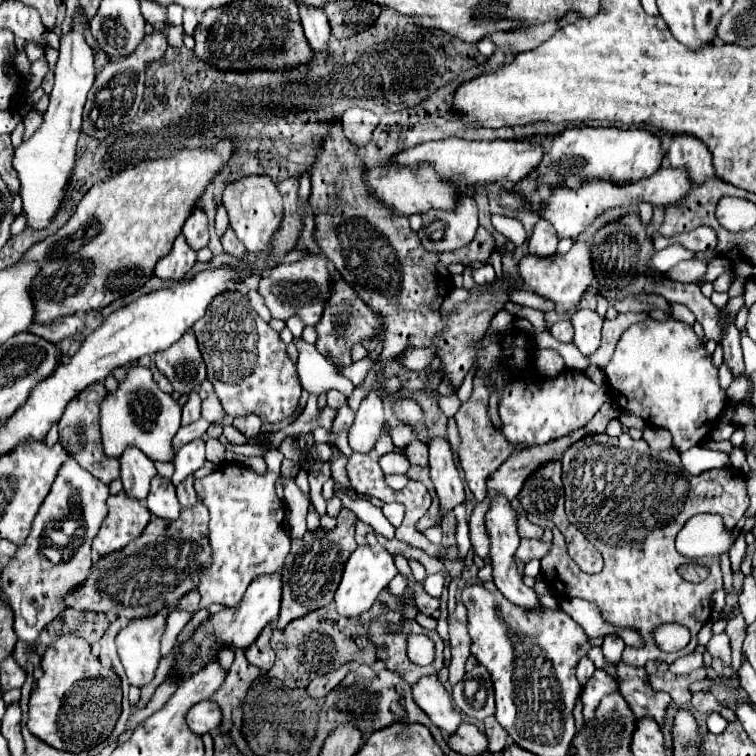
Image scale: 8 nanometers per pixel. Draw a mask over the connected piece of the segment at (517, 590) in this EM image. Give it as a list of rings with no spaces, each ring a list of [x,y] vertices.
[[[497,496],[485,516],[485,524],[487,524],[487,532],[491,536],[491,560],[493,560],[493,578],[495,578],[495,584],[499,588],[499,592],[513,604],[525,608],[525,610],[537,610],[541,608],[541,602],[539,602],[539,596],[535,594],[533,588],[525,586],[521,576],[517,574],[517,566],[515,566],[515,550],[519,546],[519,534],[517,534],[517,528],[515,528],[515,512],[511,510],[509,506],[509,500]]]

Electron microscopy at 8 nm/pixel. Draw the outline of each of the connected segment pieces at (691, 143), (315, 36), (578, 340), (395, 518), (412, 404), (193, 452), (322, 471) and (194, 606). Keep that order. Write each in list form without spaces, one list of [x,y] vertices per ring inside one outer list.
[[[675,136],[671,138],[671,146],[667,152],[667,160],[673,168],[685,168],[689,180],[699,186],[705,180],[715,178],[715,168],[711,164],[711,152],[703,142],[693,136]]]
[[[299,4],[299,16],[301,16],[301,24],[303,24],[309,44],[315,50],[325,52],[325,48],[329,48],[329,40],[331,40],[331,26],[329,26],[329,20],[327,20],[323,8]]]
[[[577,310],[571,316],[571,324],[573,324],[573,330],[575,330],[573,344],[583,354],[593,354],[599,346],[599,340],[601,340],[603,318],[595,310]]]
[[[389,503],[382,507],[384,516],[393,524],[393,526],[399,526],[399,510],[405,509],[400,503]]]
[[[397,400],[397,404],[395,404],[395,414],[397,414],[399,420],[403,420],[405,424],[409,424],[409,426],[417,432],[417,436],[419,436],[421,442],[425,442],[425,444],[429,442],[429,434],[427,434],[425,426],[423,426],[421,408],[417,406],[415,400]]]
[[[193,440],[191,444],[185,444],[175,460],[175,474],[171,478],[173,484],[179,484],[181,480],[185,480],[189,474],[193,474],[195,470],[199,470],[205,464],[205,442],[203,440]]]
[[[331,462],[314,463],[308,471],[310,496],[317,513],[326,514],[326,501],[322,497],[322,486],[331,477]]]
[[[193,590],[191,594],[187,594],[187,596],[183,596],[181,598],[181,604],[179,604],[179,608],[183,608],[183,610],[187,610],[187,612],[197,612],[199,610],[199,600],[201,600],[201,596],[199,596],[199,592],[197,590]]]

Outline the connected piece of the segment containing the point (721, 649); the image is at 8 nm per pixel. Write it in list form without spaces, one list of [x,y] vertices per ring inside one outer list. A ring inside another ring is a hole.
[[[727,634],[713,636],[711,642],[707,644],[707,650],[711,652],[713,658],[721,658],[721,662],[723,662],[721,676],[723,678],[731,678],[735,674],[735,670],[731,668],[731,644],[729,644],[729,636]]]

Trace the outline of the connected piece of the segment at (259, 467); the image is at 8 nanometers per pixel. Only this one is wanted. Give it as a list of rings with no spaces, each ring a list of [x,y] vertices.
[[[237,456],[235,460],[237,460],[239,464],[251,468],[251,470],[257,472],[257,474],[265,474],[265,472],[267,472],[267,464],[265,464],[265,460],[263,460],[261,456]]]

